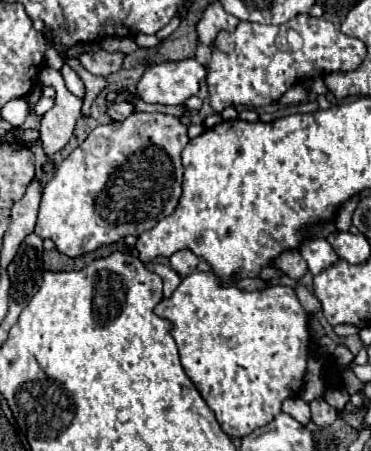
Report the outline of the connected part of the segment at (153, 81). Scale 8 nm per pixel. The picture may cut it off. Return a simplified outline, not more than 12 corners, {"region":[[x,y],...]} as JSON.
{"region":[[195,58],[147,68],[143,102],[179,106],[207,68]]}

